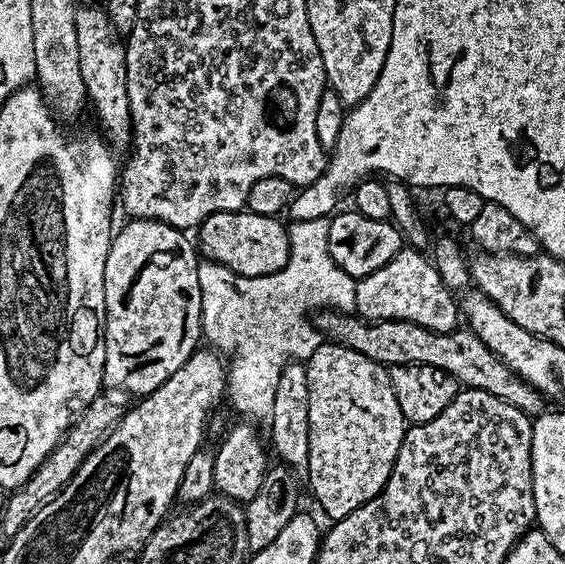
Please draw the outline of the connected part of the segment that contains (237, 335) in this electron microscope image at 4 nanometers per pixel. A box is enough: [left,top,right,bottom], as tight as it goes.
[199,219,356,424]

